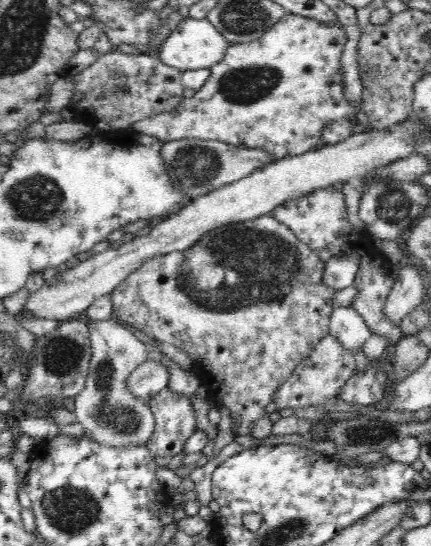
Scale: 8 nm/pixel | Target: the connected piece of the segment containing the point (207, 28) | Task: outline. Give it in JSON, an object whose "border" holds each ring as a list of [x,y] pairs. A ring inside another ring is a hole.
{"border":[[[183,19],[164,41],[156,53],[159,59],[169,67],[183,72],[212,68],[224,58],[229,47],[228,40],[216,28],[204,19]]]}

